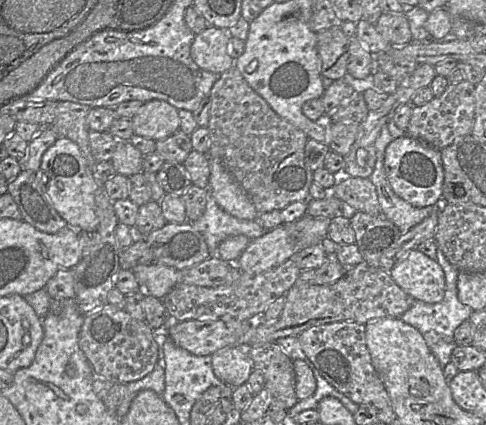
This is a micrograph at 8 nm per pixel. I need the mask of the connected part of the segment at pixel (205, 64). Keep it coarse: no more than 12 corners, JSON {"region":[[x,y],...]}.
{"region":[[207,26],[195,35],[191,57],[221,75],[234,66],[227,30]]}

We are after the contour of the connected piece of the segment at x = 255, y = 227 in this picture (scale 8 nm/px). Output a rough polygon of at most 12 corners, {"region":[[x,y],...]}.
{"region":[[207,190],[206,209],[191,223],[210,257],[231,236],[253,240],[268,232],[257,219],[225,212]]}

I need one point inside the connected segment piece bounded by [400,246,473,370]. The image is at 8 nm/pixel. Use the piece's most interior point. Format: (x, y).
(437, 322)

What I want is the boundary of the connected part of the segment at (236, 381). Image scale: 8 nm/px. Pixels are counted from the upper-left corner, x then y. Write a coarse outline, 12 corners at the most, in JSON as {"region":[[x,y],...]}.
{"region":[[244,348],[210,357],[213,372],[232,388],[247,383],[253,363]]}

